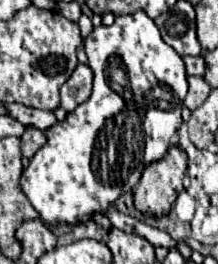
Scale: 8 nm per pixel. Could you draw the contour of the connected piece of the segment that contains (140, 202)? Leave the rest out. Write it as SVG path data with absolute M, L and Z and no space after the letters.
M170 146L162 160L150 162L138 186L134 188L134 206L152 216L170 212L176 196L182 192L188 156L180 146Z

